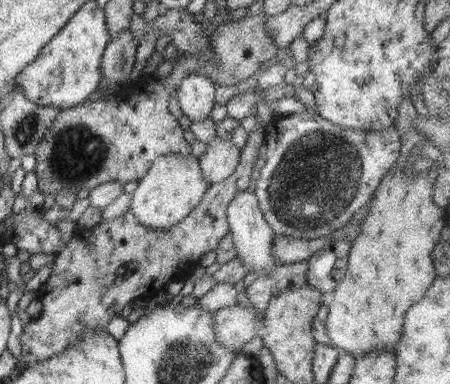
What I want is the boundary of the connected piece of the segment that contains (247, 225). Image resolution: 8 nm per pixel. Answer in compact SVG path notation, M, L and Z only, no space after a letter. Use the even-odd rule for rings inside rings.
M246 190L238 192L227 206L227 221L229 233L237 248L237 255L244 261L249 271L254 271L259 278L263 278L266 274L270 274L275 266L282 265L282 262L276 260L271 253L271 246L276 234L270 223L266 222L262 210L260 210L257 196L253 192Z

